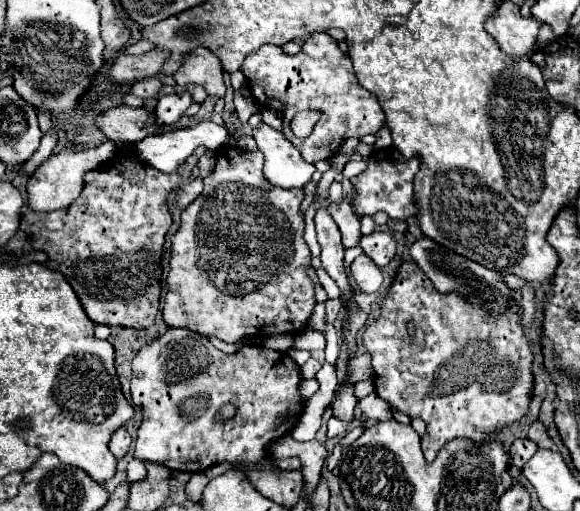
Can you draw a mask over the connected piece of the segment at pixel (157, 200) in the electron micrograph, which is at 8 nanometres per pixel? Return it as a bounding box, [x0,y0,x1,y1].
[20,146,198,328]

